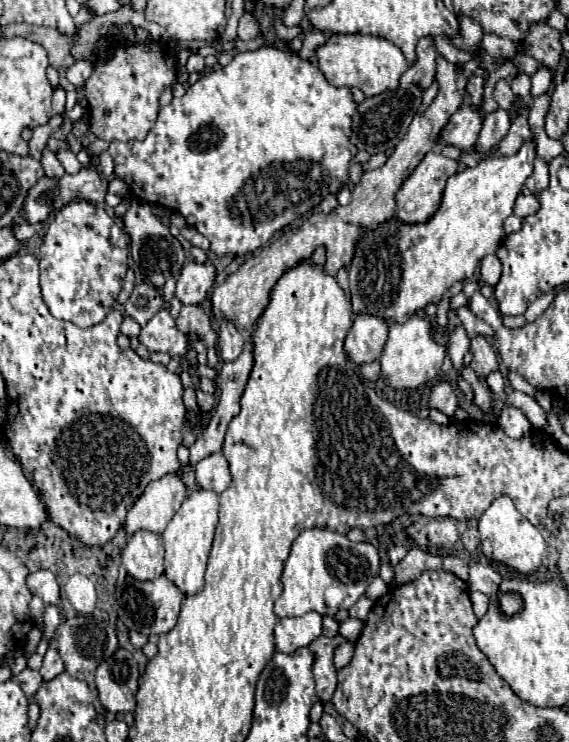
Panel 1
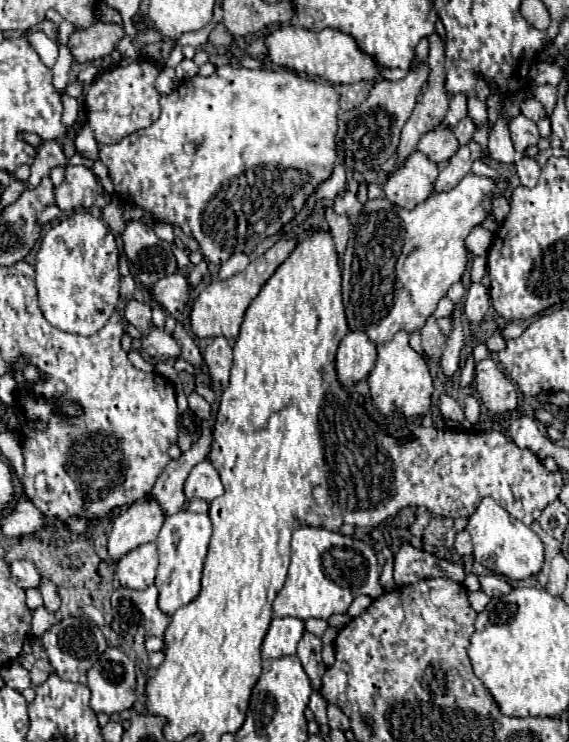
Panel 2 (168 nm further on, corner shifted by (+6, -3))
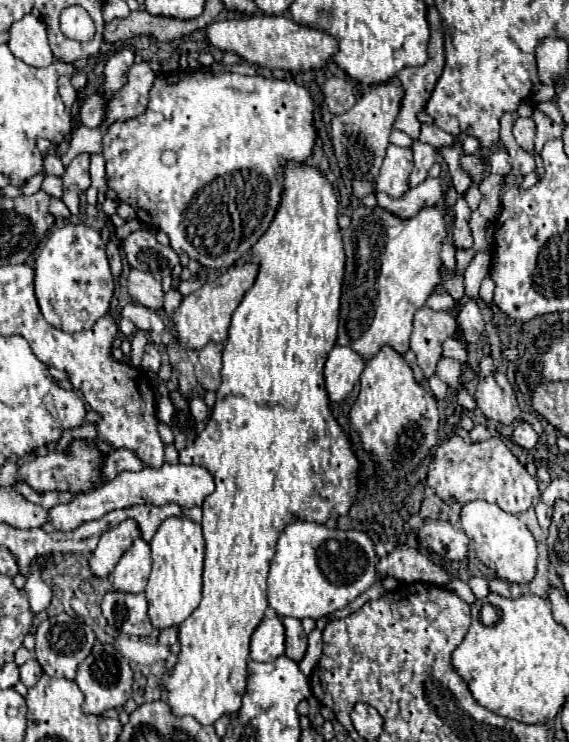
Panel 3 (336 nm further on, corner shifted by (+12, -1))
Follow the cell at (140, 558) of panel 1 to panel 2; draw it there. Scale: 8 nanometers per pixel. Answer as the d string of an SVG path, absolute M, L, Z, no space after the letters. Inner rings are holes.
M148 542L118 560L116 576L124 588L146 590L150 584L154 584L156 568L158 568L156 544Z

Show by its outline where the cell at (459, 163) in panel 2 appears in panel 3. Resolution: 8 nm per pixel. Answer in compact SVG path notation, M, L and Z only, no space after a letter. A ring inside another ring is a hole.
M426 178L422 184L418 184L416 188L410 188L398 200L390 198L384 192L376 192L376 198L378 198L378 204L388 212L400 218L408 218L408 216L414 216L420 208L440 204L444 200L444 190L446 190L446 184L440 178Z

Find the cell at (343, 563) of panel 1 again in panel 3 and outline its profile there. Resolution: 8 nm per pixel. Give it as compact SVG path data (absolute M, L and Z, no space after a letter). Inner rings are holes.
M294 522L282 532L276 556L270 562L268 602L278 616L322 618L358 598L376 582L376 562L372 540L358 530L330 530L324 524Z

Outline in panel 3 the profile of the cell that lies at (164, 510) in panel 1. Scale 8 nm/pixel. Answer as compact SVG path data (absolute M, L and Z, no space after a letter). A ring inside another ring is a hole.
M124 520L116 528L110 528L102 534L96 550L90 558L90 570L96 576L110 576L122 554L132 546L134 538L140 536L140 528L136 528L136 520Z

